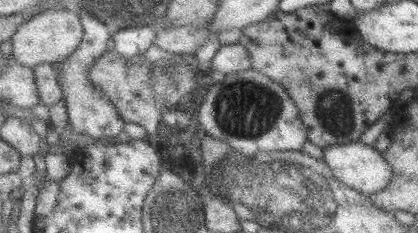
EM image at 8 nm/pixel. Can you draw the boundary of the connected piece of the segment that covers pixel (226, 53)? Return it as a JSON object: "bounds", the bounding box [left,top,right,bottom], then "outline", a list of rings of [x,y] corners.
{"bounds":[208,42,254,74],"outline":[[[241,42],[221,46],[208,70],[218,70],[223,74],[233,74],[254,68],[252,53]]]}

